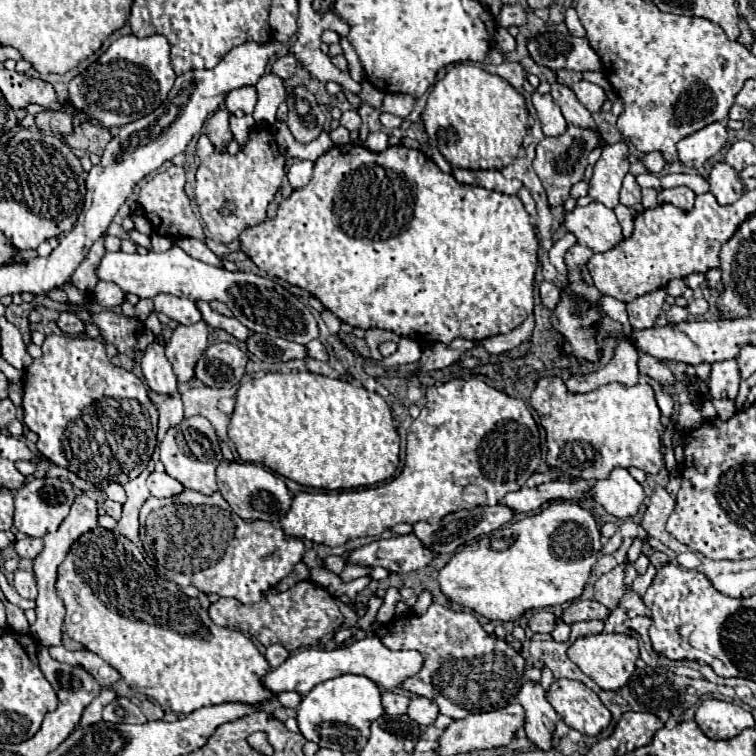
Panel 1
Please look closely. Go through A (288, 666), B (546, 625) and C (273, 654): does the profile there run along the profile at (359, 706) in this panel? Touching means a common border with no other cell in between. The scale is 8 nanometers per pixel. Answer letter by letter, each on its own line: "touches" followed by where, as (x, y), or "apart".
A: touches (341, 675)
B: apart
C: apart

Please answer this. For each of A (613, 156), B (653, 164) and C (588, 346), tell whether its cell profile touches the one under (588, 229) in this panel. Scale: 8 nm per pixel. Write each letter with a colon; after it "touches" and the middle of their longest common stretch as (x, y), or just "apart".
A: touches (603, 204)
B: apart
C: touches (586, 247)

